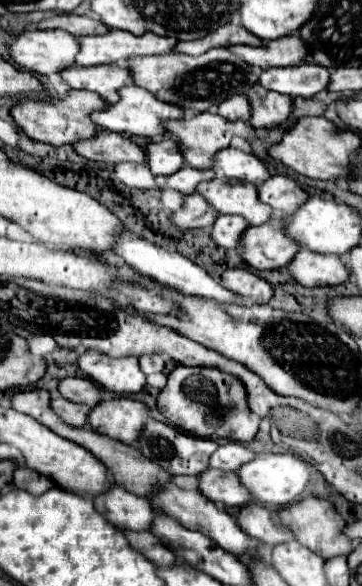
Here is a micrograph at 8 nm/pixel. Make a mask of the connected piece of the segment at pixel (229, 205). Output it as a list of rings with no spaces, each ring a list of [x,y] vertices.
[[[215,177],[213,181],[201,183],[197,193],[201,193],[217,209],[217,213],[241,215],[251,225],[261,225],[271,219],[273,209],[259,199],[255,183],[231,183]]]

